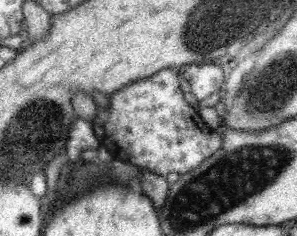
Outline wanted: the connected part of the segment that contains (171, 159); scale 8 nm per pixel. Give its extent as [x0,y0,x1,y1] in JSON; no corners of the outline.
[91,69,223,177]

